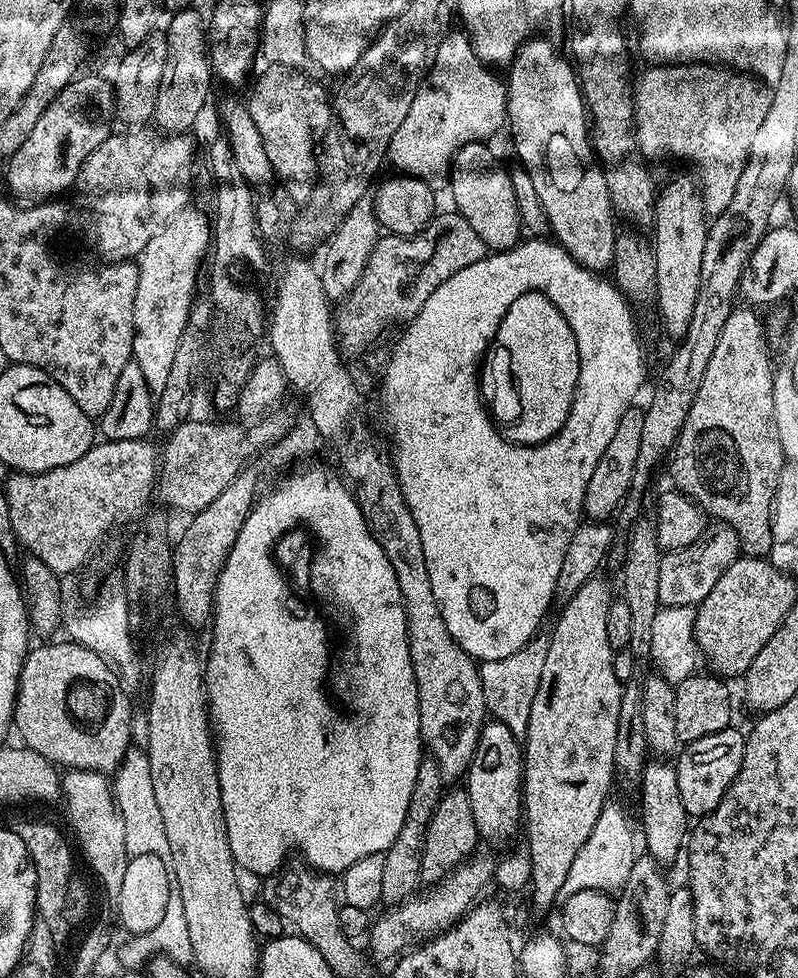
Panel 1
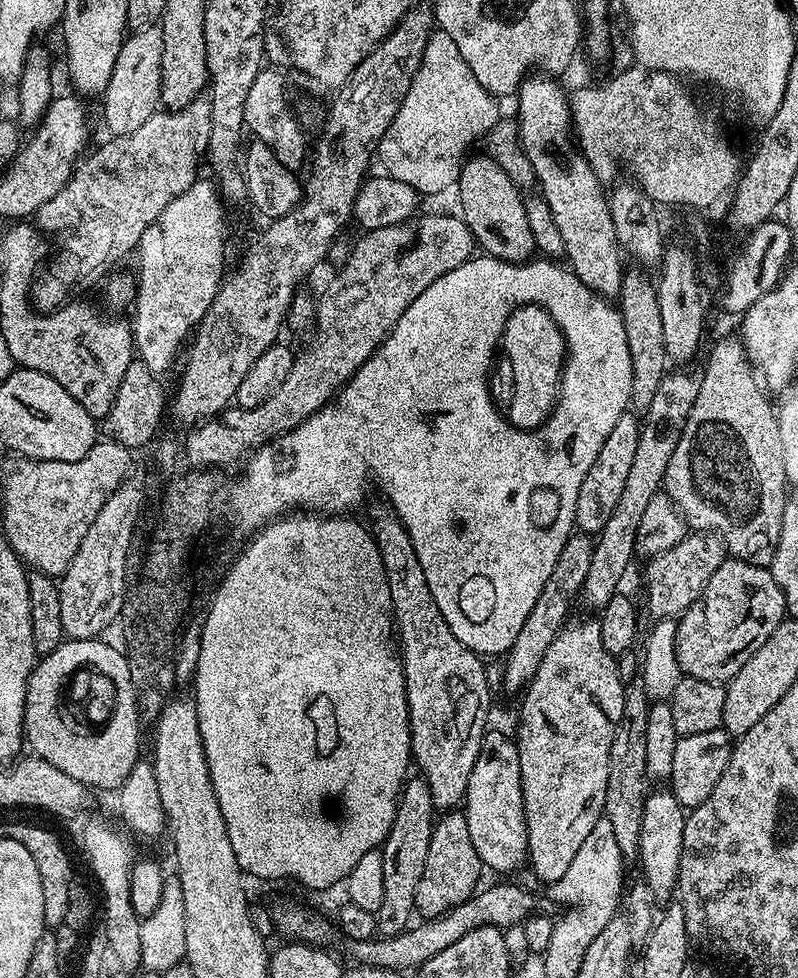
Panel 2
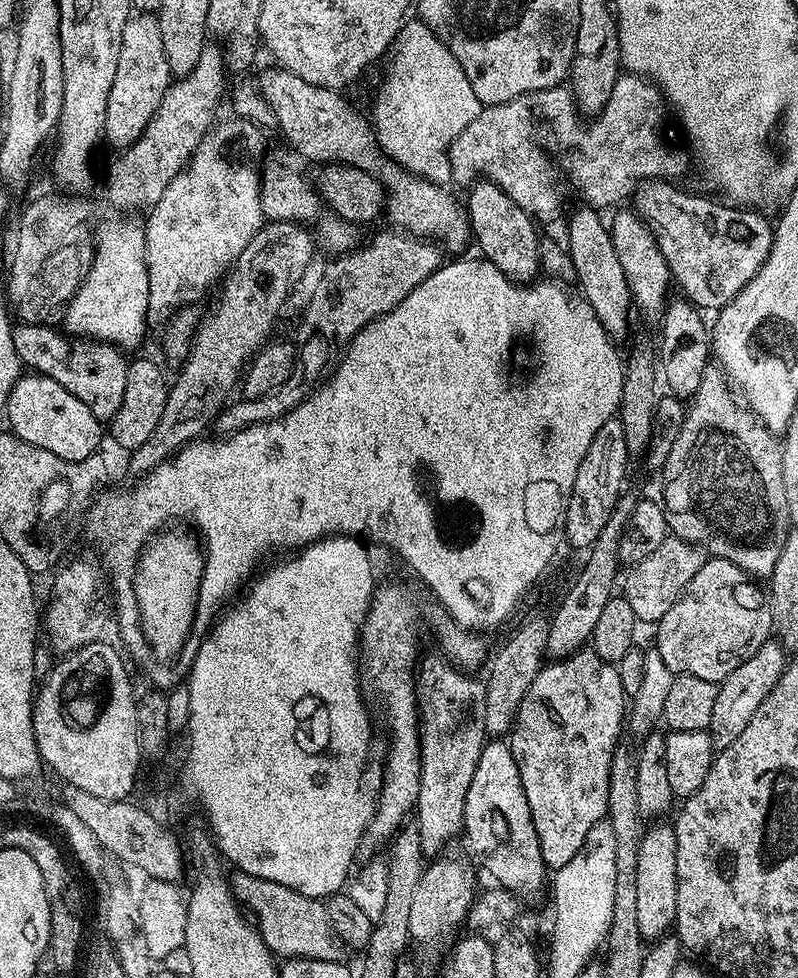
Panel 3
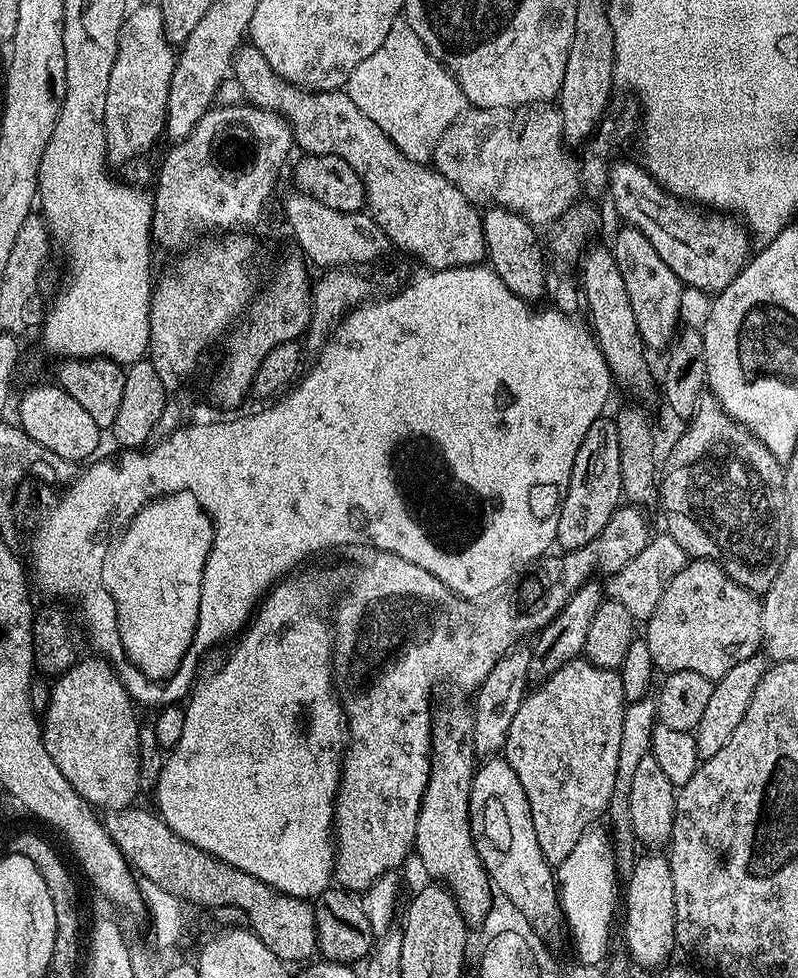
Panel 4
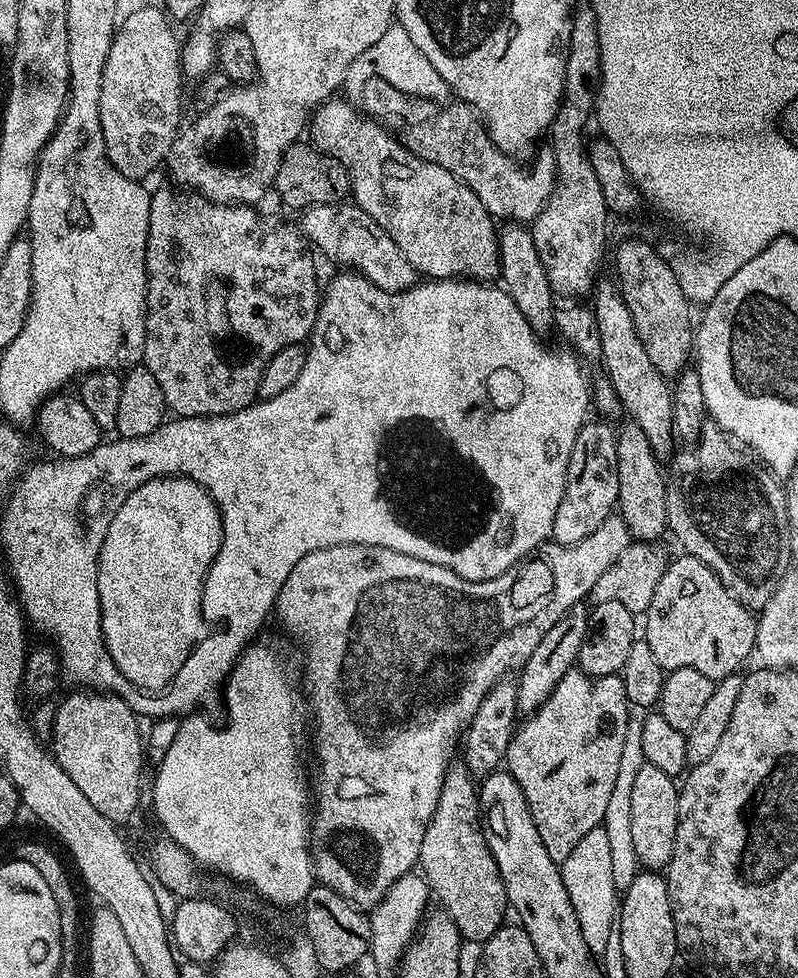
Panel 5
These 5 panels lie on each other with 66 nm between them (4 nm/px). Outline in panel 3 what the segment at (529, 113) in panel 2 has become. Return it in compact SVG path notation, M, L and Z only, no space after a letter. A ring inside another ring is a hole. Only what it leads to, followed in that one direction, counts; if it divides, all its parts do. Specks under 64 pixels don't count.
M580 206L568 220L566 247L574 262L575 283L580 284L579 295L591 306L594 314L598 314L606 334L613 341L620 342L628 332L628 315L633 315L634 305L622 262L618 262L618 250L614 250L609 225L600 216L603 215L597 209Z

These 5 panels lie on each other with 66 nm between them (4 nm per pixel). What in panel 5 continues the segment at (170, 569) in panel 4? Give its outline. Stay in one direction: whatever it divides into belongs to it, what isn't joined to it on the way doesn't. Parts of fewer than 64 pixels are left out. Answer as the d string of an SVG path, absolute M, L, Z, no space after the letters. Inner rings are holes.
M160 477L144 483L138 490L132 491L126 501L119 507L118 513L106 530L106 538L102 542L100 557L96 563L96 603L100 606L100 626L104 635L104 645L108 651L108 659L134 686L144 692L160 692L182 670L182 662L190 658L192 648L206 635L206 625L202 614L202 586L214 558L222 544L222 522L220 509L200 484L184 477Z

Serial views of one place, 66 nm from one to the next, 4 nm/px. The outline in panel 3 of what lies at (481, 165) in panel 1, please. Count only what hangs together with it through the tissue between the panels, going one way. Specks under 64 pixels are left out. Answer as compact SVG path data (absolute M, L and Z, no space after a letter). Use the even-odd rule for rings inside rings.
M481 179L467 189L468 227L472 229L472 240L480 247L479 255L490 261L506 278L516 284L531 285L541 275L540 270L540 242L541 233L536 233L537 225L532 217L499 188L489 180Z

